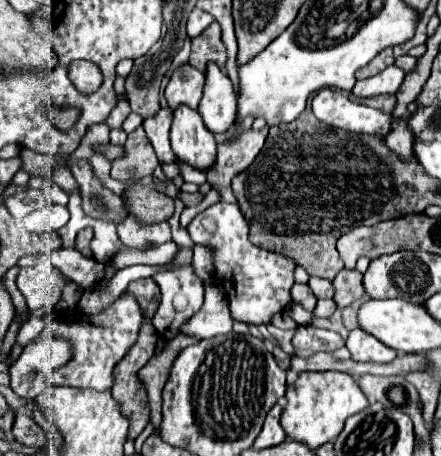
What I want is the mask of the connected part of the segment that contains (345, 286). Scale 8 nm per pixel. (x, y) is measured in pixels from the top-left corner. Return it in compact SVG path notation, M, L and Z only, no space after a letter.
M344 268L342 272L338 272L338 276L334 278L334 288L336 288L334 300L340 310L350 306L354 300L358 300L366 294L366 290L362 286L362 274L358 270Z

